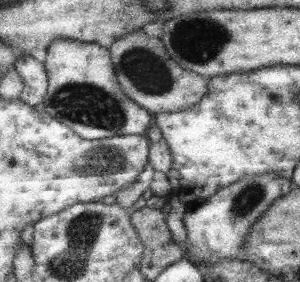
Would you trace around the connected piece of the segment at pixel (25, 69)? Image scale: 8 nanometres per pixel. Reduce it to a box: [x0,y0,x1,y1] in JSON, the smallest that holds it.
[17,55,50,107]

